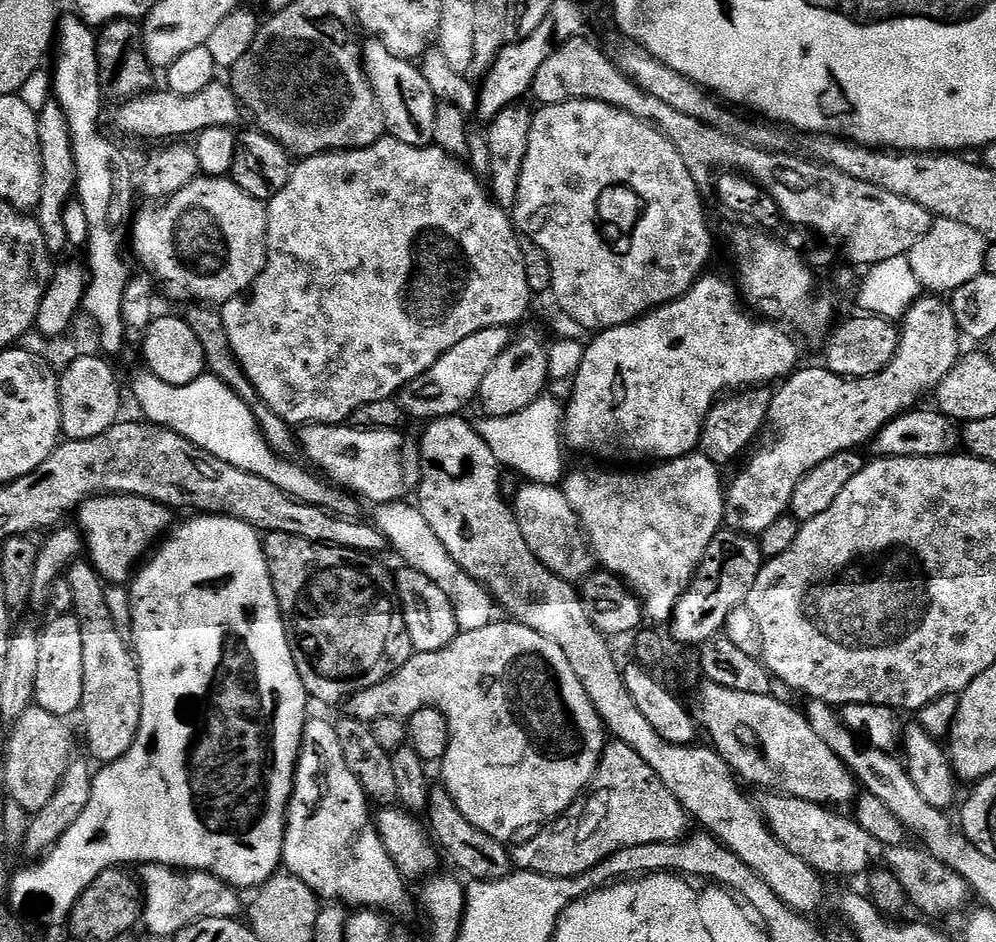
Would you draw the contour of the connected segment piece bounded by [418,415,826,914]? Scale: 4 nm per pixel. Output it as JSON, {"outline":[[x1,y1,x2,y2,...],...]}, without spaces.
{"outline":[[458,415,433,420,423,425,424,433,418,436,420,450,418,507,420,515,426,518,430,530,434,530,434,534,438,536,438,542,446,546,450,558,458,562,461,570,476,580,499,607,501,604,512,615,509,617,515,623,530,626,530,630,542,634,542,638,554,642,554,646,558,646,558,650,566,654,566,662,570,662,578,682,582,682,586,698,594,702,594,710,598,710,605,729,611,735,613,732,616,735,613,737,619,743,630,746,630,750,634,750,634,754,638,754,638,758,642,758,642,762,646,762,646,766,650,766,650,770,658,774,662,786,666,786,666,790,670,790,670,794,678,798,685,812,695,823,696,820,700,823,699,827,703,831,715,836,724,847,738,854,738,858,742,858,742,862,746,862,746,866,750,866,750,870,754,870,754,874,758,874,758,878,762,878,762,882,770,886,770,890,774,890,774,894,778,894,778,898,782,898,786,906,801,914,813,914,812,912,818,911,824,904,825,877,815,872,806,862,802,862,798,854,790,854,790,850,786,850,786,846,778,842,778,838,764,821,759,807,753,801,752,804,748,801,747,794,743,792,745,789,738,783,737,777,724,759,716,753,715,748,711,746,699,748,699,743,696,742,690,744,666,742,666,738,660,737,654,731,654,726,646,722,642,710,638,710,634,698,630,698,630,690,626,690,622,664,616,661,616,656,608,645,611,644,609,637,603,636,594,626,594,622,590,622,577,589,569,581,546,570,538,562,530,546,526,546,526,538,522,538,522,530,516,521,515,511,510,507,509,501,508,504,504,501,504,496,500,493,500,475,502,475,500,464,494,458,490,446,482,442,475,427,471,423,467,424,464,419,463,415]]}

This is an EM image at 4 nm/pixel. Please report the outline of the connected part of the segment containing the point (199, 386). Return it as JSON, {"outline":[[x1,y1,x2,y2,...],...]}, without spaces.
{"outline":[[141,370,132,380,132,396,140,407,139,415,147,423,159,424,161,428,177,432,194,446,206,450,206,454,214,454,214,458,222,458,222,462,230,462,230,466,238,466,238,470,246,470,246,474,266,478,271,485,293,496,295,500,349,518,355,517,355,512,362,507,357,497,339,490,314,475,307,467,299,468,292,464,296,462,277,456,261,435,252,411,218,378,205,374,186,386,170,386,159,380,153,372]]}

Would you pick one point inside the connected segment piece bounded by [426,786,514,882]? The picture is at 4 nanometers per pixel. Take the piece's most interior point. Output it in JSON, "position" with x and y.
{"position":[482,858]}

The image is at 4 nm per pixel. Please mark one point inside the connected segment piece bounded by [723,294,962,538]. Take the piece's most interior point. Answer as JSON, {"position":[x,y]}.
{"position":[815,414]}

